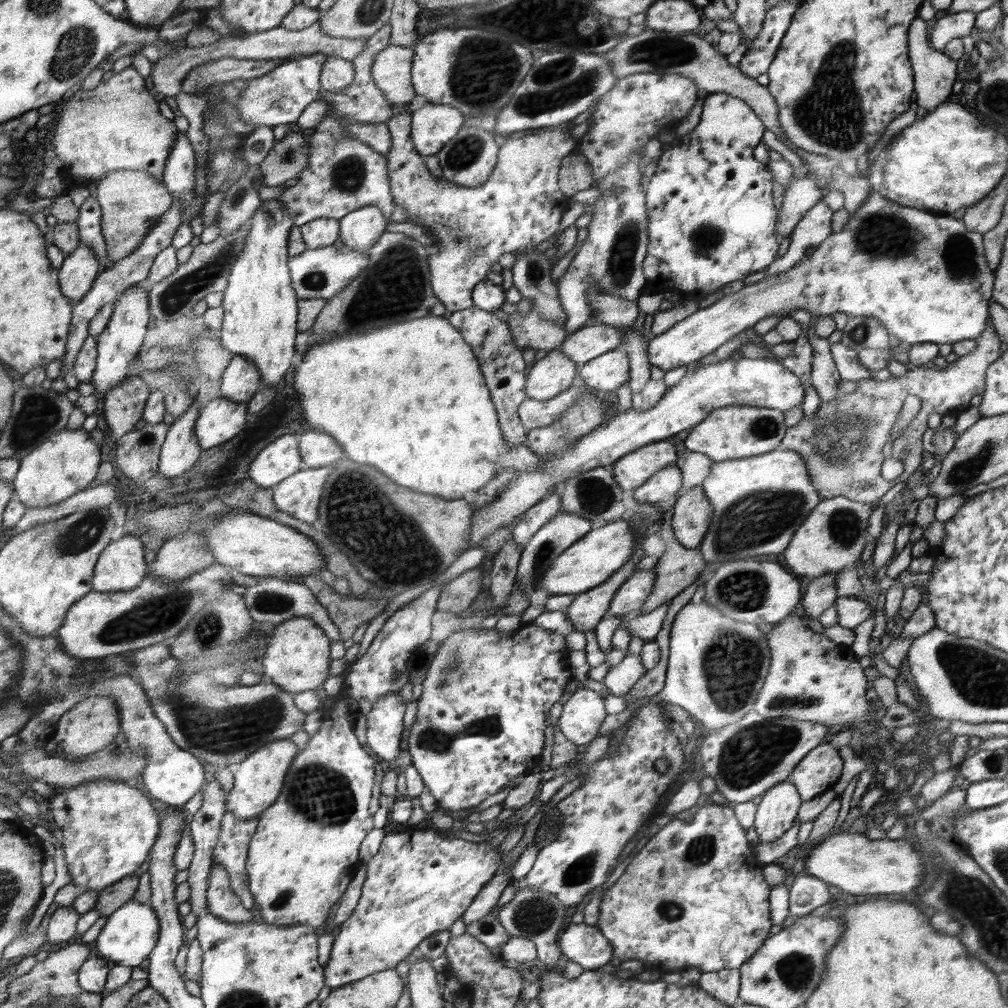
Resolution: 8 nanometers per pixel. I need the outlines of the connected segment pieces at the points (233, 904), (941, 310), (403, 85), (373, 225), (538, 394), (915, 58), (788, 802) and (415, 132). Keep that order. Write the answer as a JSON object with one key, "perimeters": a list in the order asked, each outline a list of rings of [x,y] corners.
{"perimeters":[[[[216,864],[211,873],[211,887],[208,892],[210,912],[232,924],[254,922],[252,913],[244,907],[243,899],[235,894],[232,885],[226,865]]],[[[873,191],[854,215],[850,216],[844,229],[828,235],[813,254],[805,254],[784,272],[767,275],[758,283],[744,285],[740,291],[725,295],[712,306],[699,308],[660,336],[651,339],[648,355],[652,368],[668,372],[702,360],[766,316],[790,317],[789,313],[799,308],[808,310],[816,317],[834,317],[836,313],[844,313],[848,317],[877,318],[889,330],[895,343],[904,340],[911,345],[920,342],[954,344],[976,339],[983,333],[989,319],[988,304],[992,298],[992,284],[995,284],[994,273],[987,261],[983,234],[968,230],[964,220],[957,220],[954,215],[902,206]]],[[[392,46],[375,56],[371,69],[376,86],[383,90],[393,106],[405,106],[412,102],[415,87],[411,82],[411,67],[414,64],[413,46]]],[[[374,205],[363,206],[362,209],[349,213],[340,219],[342,232],[340,242],[346,250],[367,251],[387,231],[387,219]]],[[[555,348],[528,369],[525,391],[528,399],[545,401],[570,389],[576,363]]],[[[916,18],[912,22],[908,38],[910,39],[910,58],[912,66],[915,66],[915,88],[917,104],[927,112],[932,112],[939,104],[947,102],[952,96],[952,87],[957,82],[958,75],[957,61],[952,60],[948,54],[942,50],[931,47],[929,42],[931,23]]],[[[786,779],[773,786],[757,805],[751,833],[760,843],[778,840],[794,824],[800,804],[802,797],[794,782]]],[[[428,104],[411,113],[411,137],[424,157],[442,150],[465,125],[465,115],[455,106]]]]}

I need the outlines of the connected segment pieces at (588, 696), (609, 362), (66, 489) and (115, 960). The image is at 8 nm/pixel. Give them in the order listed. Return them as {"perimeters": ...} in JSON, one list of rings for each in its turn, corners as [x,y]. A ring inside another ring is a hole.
{"perimeters":[[[[580,686],[563,706],[556,722],[562,734],[575,745],[589,744],[596,738],[606,718],[604,700],[599,692]]],[[[619,347],[582,365],[580,376],[588,386],[602,393],[616,391],[624,382],[630,381],[630,370],[627,350]]],[[[70,428],[56,434],[34,450],[24,461],[16,478],[15,493],[28,507],[48,508],[72,499],[98,478],[102,466],[101,446],[84,429],[72,431]]],[[[132,900],[108,918],[97,940],[97,949],[101,952],[101,957],[108,959],[113,965],[140,967],[144,960],[152,957],[162,933],[163,926],[155,908]]]]}

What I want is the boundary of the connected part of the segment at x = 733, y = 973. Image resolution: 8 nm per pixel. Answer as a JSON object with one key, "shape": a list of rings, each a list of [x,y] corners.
{"shape":[[[738,969],[702,973],[697,984],[716,1000],[721,1000],[728,1006],[734,1007],[739,1003],[740,974]]]}

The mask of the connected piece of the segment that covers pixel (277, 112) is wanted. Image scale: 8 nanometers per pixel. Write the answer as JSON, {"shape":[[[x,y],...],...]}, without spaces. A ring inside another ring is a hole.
{"shape":[[[315,52],[310,55],[302,55],[294,58],[280,67],[275,67],[270,73],[258,78],[251,79],[248,87],[240,93],[240,98],[235,106],[244,122],[254,126],[269,126],[274,128],[279,124],[292,124],[306,110],[307,106],[318,99],[322,93],[320,76],[327,55]]]}

